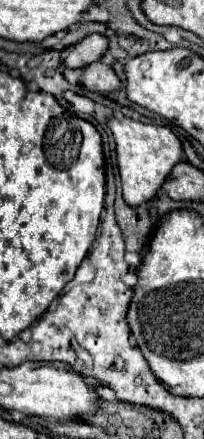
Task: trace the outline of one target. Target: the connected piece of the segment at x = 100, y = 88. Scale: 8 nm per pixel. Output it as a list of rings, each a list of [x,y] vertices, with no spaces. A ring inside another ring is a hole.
[[[94,62],[94,64],[80,68],[80,82],[88,90],[100,92],[100,94],[110,94],[112,90],[120,86],[120,80],[114,74],[114,70],[102,62]]]

